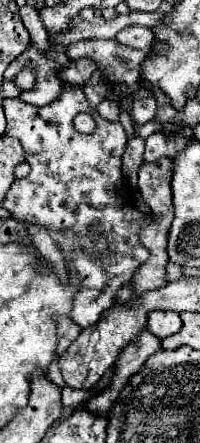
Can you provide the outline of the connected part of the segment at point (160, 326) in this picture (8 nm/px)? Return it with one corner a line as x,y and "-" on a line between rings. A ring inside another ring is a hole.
154,311
152,315
148,315
148,329
162,339
178,333
180,327
182,327
182,319
174,311

